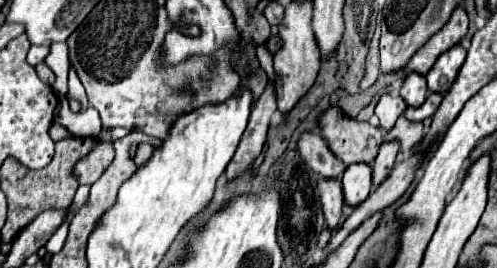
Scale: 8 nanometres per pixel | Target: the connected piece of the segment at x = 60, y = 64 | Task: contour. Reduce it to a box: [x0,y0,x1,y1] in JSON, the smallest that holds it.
[45,42,69,98]

